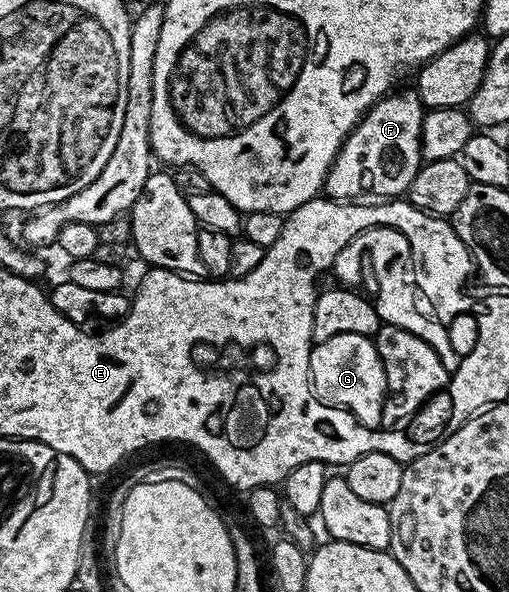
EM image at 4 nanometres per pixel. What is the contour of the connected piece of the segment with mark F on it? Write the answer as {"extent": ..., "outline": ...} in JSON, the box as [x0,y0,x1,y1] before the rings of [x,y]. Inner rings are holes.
{"extent":[324,91,427,202],"outline":[[[390,91],[388,94],[376,100],[365,111],[360,122],[349,132],[349,136],[341,143],[337,151],[337,157],[333,160],[328,174],[325,175],[324,195],[331,200],[353,202],[356,196],[381,196],[377,198],[389,198],[385,196],[397,196],[408,193],[415,174],[422,166],[421,159],[421,131],[423,130],[423,118],[427,111],[416,91],[397,92]]]}

